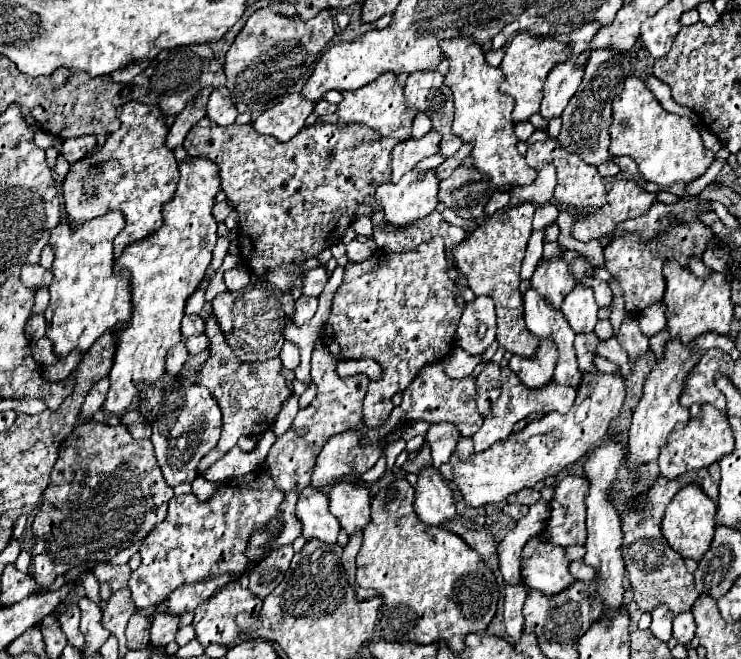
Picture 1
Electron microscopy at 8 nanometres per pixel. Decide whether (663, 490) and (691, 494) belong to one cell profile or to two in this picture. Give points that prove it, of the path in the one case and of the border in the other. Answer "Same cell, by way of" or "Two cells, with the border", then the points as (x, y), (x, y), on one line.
Two cells, with the border (675, 495), (680, 489), (682, 489), (682, 487), (685, 487), (686, 485), (698, 484)

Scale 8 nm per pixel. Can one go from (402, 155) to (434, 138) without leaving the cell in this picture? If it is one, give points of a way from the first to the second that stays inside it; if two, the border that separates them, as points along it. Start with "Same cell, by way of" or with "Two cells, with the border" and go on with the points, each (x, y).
Same cell, by way of (421, 153)

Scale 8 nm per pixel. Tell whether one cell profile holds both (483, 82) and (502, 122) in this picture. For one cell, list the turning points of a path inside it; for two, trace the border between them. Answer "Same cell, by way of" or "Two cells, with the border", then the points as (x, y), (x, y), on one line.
Same cell, by way of (494, 102)

